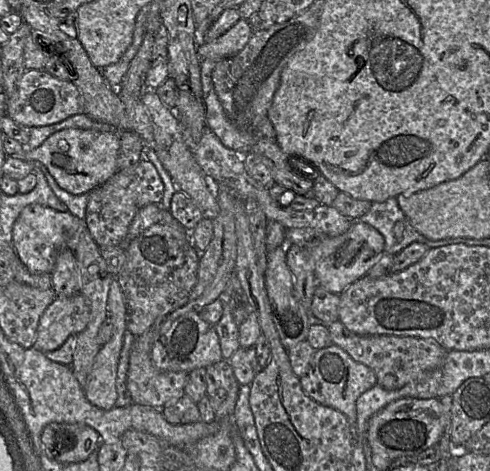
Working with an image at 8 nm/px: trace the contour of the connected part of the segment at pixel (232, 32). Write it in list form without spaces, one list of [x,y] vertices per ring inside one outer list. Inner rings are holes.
[[[240,18],[226,33],[211,42],[197,46],[200,59],[220,60],[239,53],[248,43],[253,29],[247,19]]]

